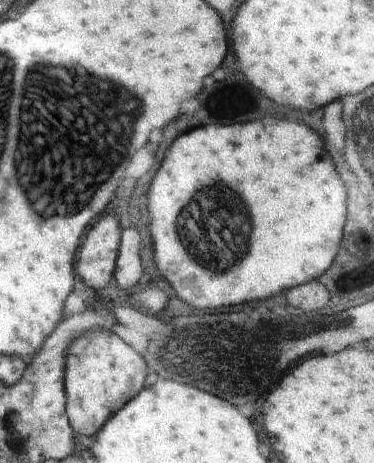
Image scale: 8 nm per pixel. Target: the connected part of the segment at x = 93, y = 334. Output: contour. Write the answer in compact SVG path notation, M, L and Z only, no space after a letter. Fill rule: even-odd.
M93 328L87 332L89 334L81 334L81 338L73 340L63 376L67 392L66 415L76 436L95 436L111 414L141 392L149 374L145 360L117 334L105 328Z

